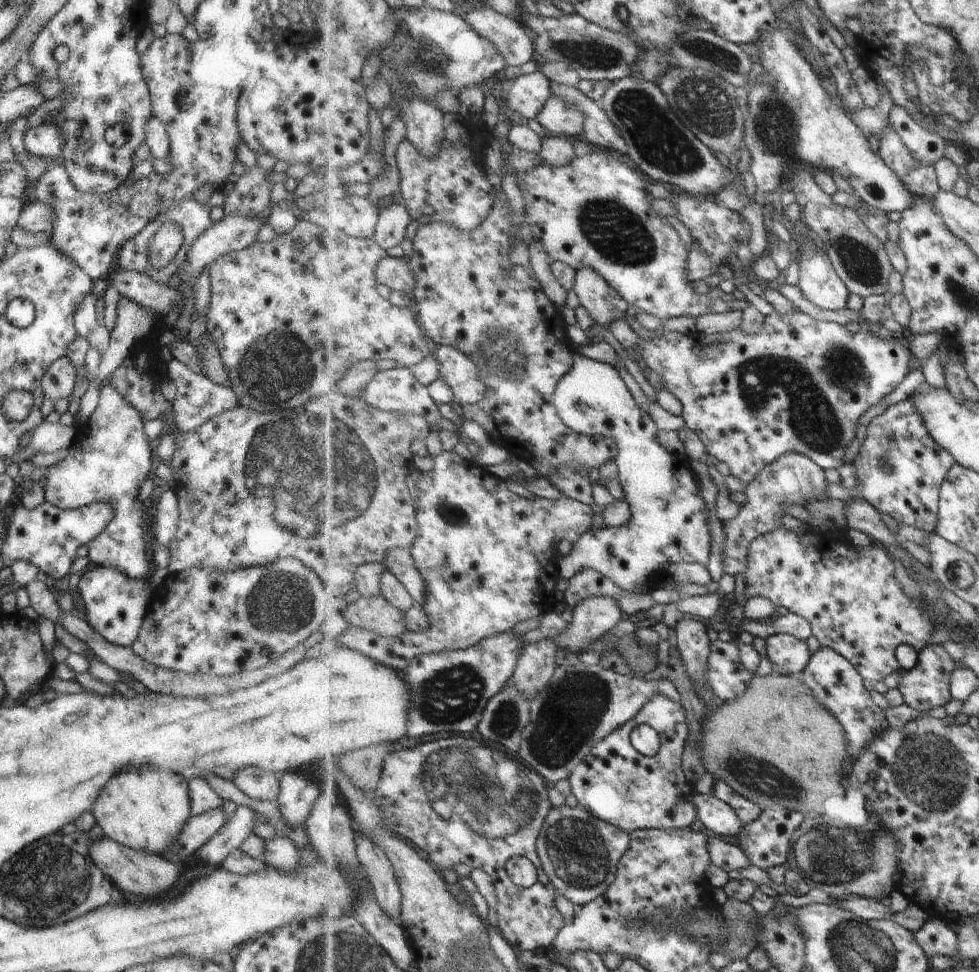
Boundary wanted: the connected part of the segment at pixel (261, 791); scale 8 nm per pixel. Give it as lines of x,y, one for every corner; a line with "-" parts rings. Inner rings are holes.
241,767
233,771
231,782
247,798
268,801
278,795
278,774
257,767

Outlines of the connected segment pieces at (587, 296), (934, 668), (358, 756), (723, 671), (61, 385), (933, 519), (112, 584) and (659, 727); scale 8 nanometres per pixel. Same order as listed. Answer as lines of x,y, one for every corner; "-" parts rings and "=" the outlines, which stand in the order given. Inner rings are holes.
579,269
575,272
572,290
581,306
593,315
596,324
605,329
610,330
610,326
617,319
623,319
629,310
630,304
621,293
595,269
=
929,645
918,652
918,662
911,669
902,669
898,680
898,689
904,696
905,702
919,712
929,712
937,706
949,704
952,699
950,682
952,670
950,669
951,654
942,645
=
390,743
368,746
339,756
338,761
345,774
362,791
374,792
382,777
382,766
387,753
391,752
=
736,639
729,642
713,640
709,662
707,682
710,682
711,690
715,691
719,704
733,702
739,698
756,675
743,666
=
61,355
45,369
41,379
41,388
45,399
55,402
58,398
70,396
76,373
71,361
=
911,395
905,400
891,405
872,419
866,427
866,437
861,443
860,450
852,462
856,469
857,483
855,487
860,491
863,499
899,523
932,532
938,528
940,490
943,481
957,463
958,460
931,436
=
88,566
75,585
83,601
83,621
108,643
129,647
137,638
151,597
147,579
130,579
125,573
111,567
=
657,693
637,713
638,715
633,720
617,727
591,749
585,760
577,766
568,779
571,792
576,797
578,806
586,808
597,818
610,822
629,834
643,829
689,829
693,822
698,820
698,814
694,803
696,795
694,786
688,781
682,767
683,753
686,752
689,733
685,706
682,701
675,701
-
641,724
649,725
659,736
660,749
653,757
644,756
631,744
631,732
633,732
633,728
637,728

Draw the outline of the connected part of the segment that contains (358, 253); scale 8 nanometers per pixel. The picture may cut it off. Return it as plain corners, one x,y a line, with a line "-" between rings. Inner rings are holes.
299,219
286,233
277,235
267,242
253,241
249,246
238,251
231,251
218,256
210,263
210,301
206,315
206,330
210,334
214,346
220,354
222,366
227,373
230,389
233,389
238,402
245,409
256,413
275,413
278,410
303,410
304,404
321,393
339,392
338,384
346,376
348,370
359,361
394,360
398,366
409,367
423,362
429,354
433,354
434,345
426,335
414,311
409,307
397,307
377,292
375,269
379,262
386,259
390,252
386,251
374,239
360,239
345,231
320,227
315,223

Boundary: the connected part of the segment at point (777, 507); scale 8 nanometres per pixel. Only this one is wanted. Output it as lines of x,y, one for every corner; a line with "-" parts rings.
793,451
779,457
775,462
767,465
754,481
745,489
747,502
739,510
739,514
723,522
723,533
726,535
723,554
723,572
734,576
746,574
749,566
749,545
766,532
778,529
781,526
779,518
785,515
781,506
785,503
805,504
823,499
821,492
825,492
828,480
825,470
806,454

